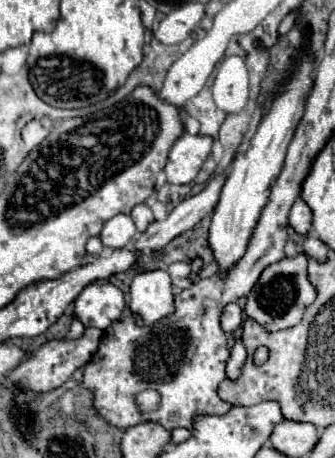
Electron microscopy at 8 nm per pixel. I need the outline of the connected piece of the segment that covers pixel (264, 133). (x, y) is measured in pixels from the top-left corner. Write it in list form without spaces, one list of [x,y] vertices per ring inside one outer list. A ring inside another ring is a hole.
[[[303,58],[303,64],[295,68],[291,80],[287,82],[287,86],[281,88],[279,96],[273,100],[273,106],[263,116],[255,136],[251,138],[247,152],[243,156],[235,158],[235,168],[223,184],[223,192],[221,192],[219,204],[215,206],[215,214],[213,214],[211,228],[209,228],[209,244],[215,250],[215,258],[217,258],[221,270],[233,266],[245,254],[247,242],[253,234],[259,214],[261,214],[263,206],[267,204],[271,186],[281,172],[287,146],[303,116],[303,98],[301,96],[311,86],[309,74],[311,74],[311,58]]]

